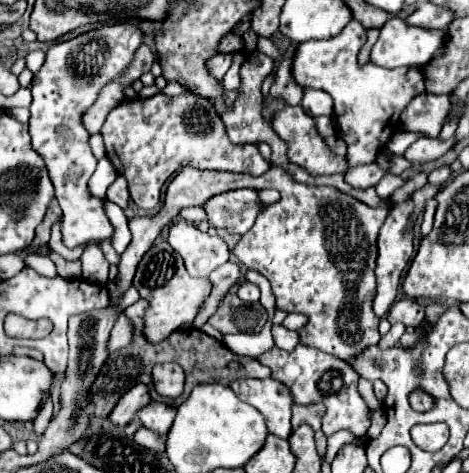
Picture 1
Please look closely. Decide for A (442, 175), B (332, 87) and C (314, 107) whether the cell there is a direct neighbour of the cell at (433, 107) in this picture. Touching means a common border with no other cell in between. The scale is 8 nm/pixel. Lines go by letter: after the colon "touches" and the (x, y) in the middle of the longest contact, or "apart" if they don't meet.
A: apart
B: touches (406, 106)
C: apart

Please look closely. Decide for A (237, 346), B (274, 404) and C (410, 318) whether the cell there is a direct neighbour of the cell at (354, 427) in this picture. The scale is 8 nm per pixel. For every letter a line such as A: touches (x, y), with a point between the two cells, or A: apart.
A: touches (265, 351)
B: touches (285, 386)
C: apart

